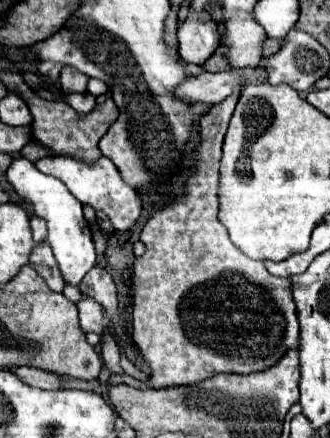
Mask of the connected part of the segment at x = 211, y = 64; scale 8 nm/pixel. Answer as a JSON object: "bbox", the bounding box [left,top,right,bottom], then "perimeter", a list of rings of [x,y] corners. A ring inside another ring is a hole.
{"bbox":[202,50,230,72],"perimeter":[[[222,50],[214,52],[214,54],[206,60],[206,64],[204,64],[202,68],[204,68],[206,72],[222,72],[222,70],[230,70],[226,56],[222,56]]]}

